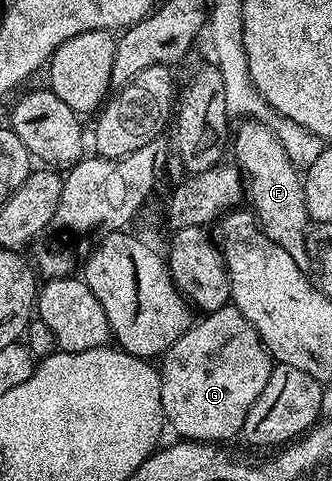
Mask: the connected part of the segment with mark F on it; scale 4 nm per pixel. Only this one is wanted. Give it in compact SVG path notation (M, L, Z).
M243 122L235 132L234 163L245 177L245 192L264 234L281 246L303 266L308 263L306 238L309 217L305 206L305 190L300 169L289 160L285 147L278 140L272 125L267 122Z

